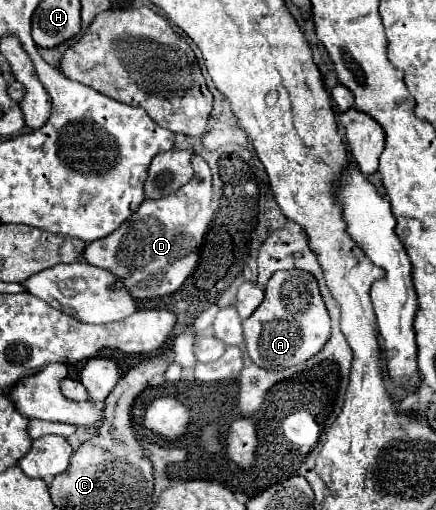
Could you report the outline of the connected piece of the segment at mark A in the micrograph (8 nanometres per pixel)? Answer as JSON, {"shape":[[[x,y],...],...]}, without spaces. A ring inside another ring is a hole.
{"shape":[[[299,269],[277,271],[265,287],[263,303],[253,311],[249,319],[243,321],[249,359],[255,365],[271,371],[295,367],[315,357],[329,341],[329,329],[331,321],[319,295],[317,281],[313,275]]]}

